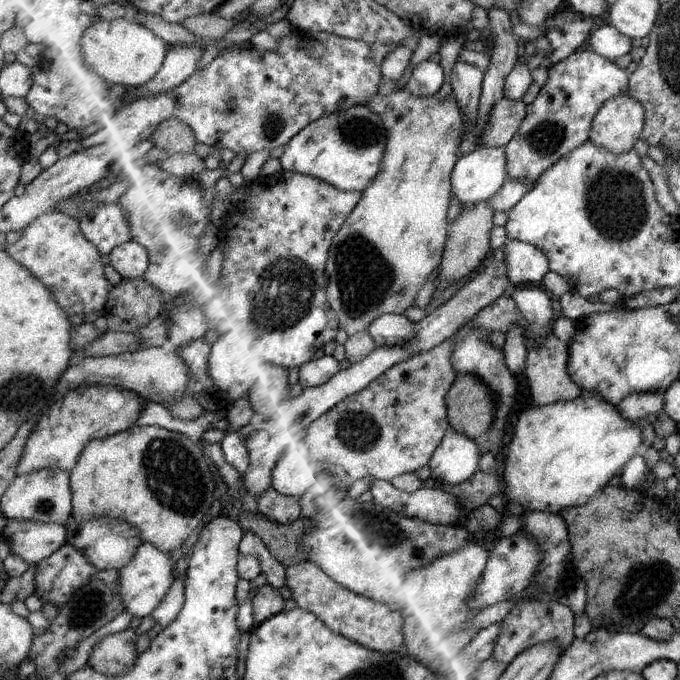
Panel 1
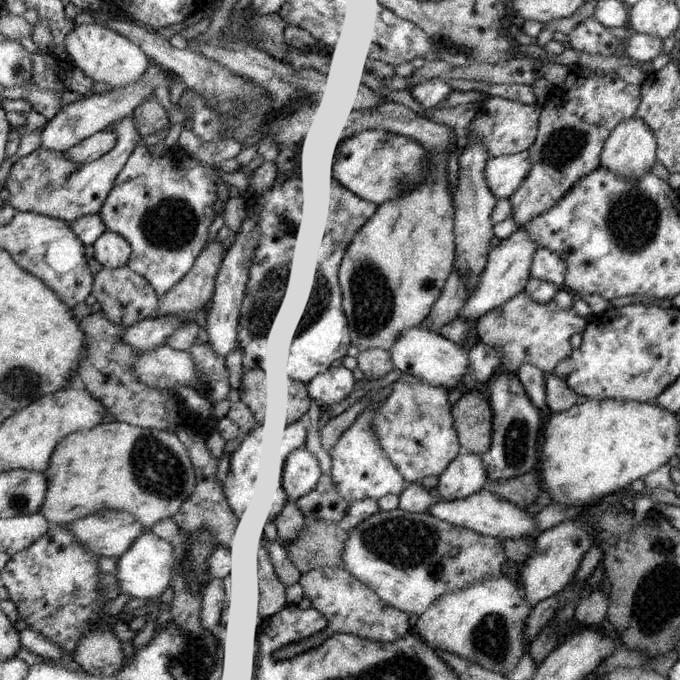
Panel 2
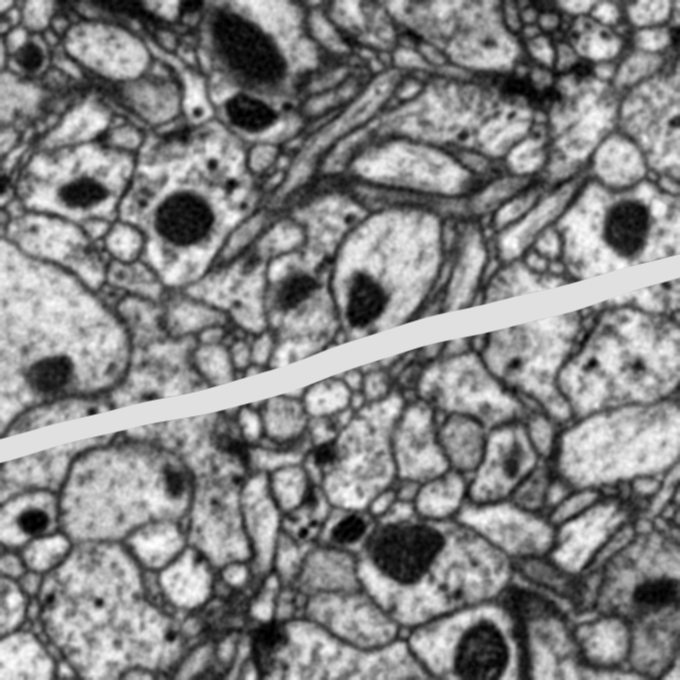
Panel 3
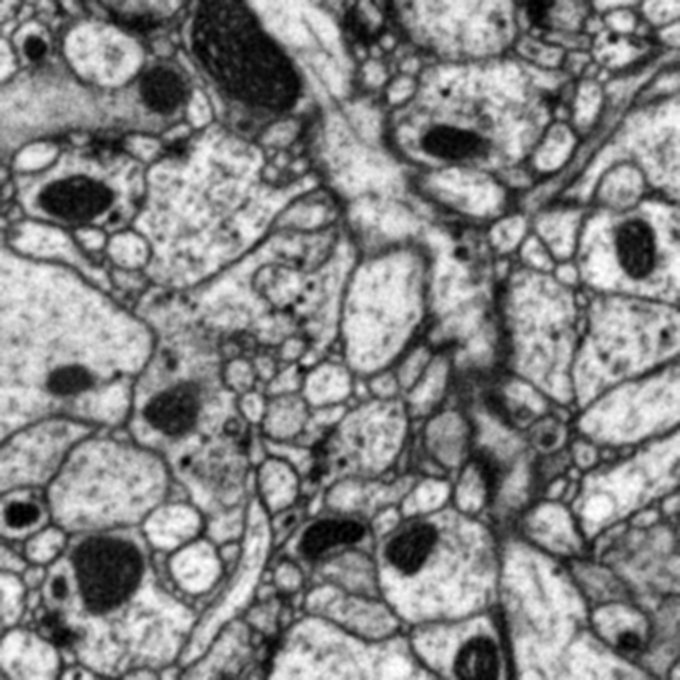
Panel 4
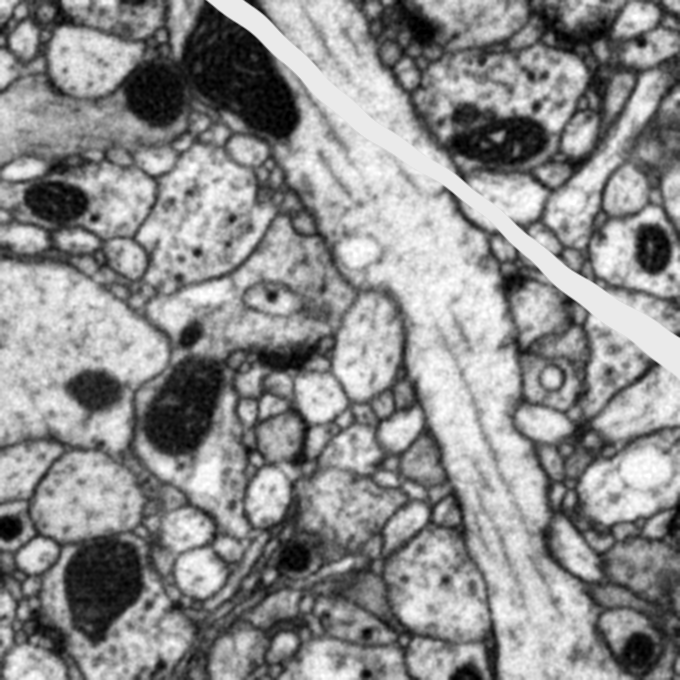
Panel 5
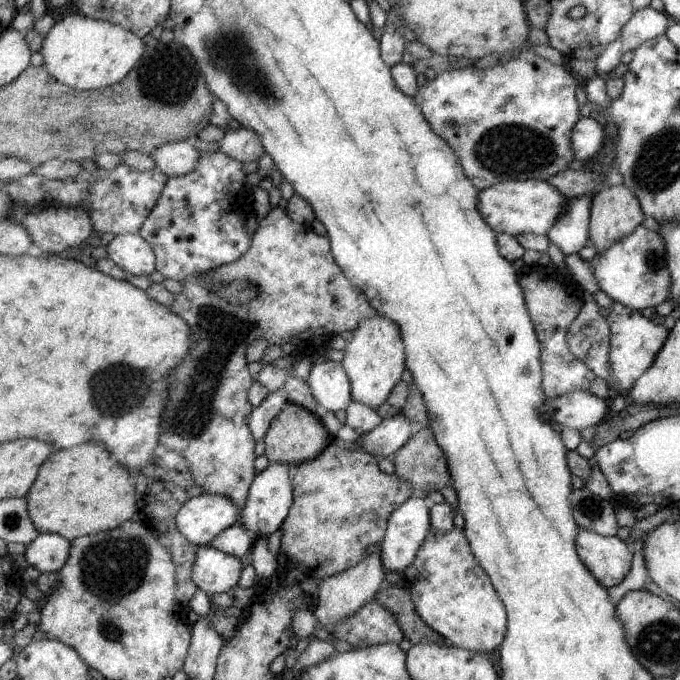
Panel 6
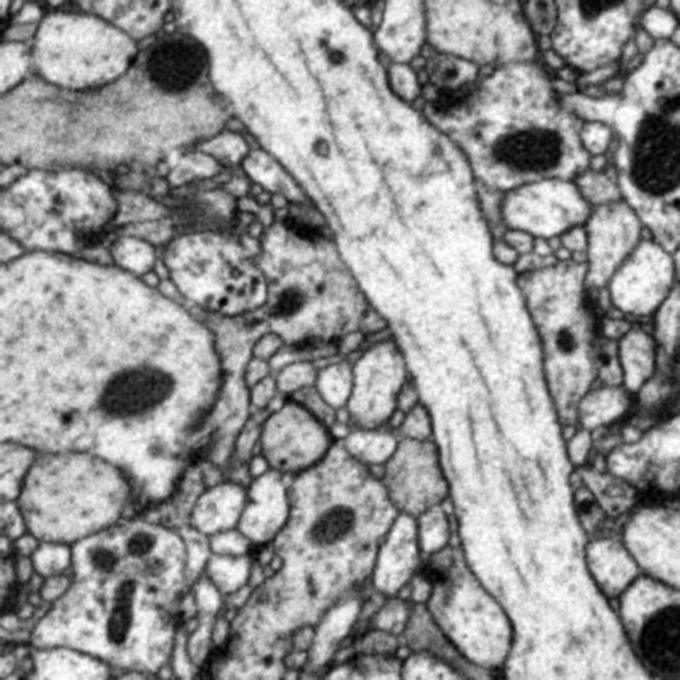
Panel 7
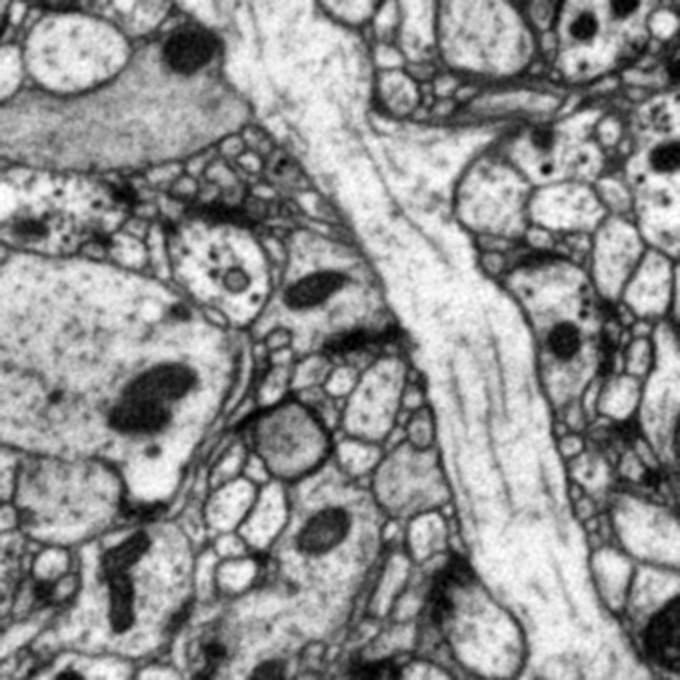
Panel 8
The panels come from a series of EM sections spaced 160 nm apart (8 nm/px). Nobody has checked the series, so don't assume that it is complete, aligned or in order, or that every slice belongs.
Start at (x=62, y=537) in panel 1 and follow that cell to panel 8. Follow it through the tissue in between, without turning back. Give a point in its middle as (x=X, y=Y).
(x=51, y=565)

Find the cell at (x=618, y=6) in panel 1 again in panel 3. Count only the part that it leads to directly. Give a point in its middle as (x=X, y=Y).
(x=648, y=6)

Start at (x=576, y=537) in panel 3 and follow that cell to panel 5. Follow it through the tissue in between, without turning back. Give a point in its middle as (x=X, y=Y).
(x=648, y=476)

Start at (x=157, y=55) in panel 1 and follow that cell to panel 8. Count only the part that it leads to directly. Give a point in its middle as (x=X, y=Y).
(x=67, y=52)

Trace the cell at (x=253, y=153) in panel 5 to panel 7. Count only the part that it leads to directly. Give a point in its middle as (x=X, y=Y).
(x=232, y=148)

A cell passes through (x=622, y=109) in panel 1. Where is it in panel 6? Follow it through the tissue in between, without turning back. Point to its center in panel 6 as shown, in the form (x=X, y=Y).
(x=615, y=212)

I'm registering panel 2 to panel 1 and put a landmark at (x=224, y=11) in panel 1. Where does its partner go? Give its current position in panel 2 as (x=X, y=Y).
(x=209, y=13)

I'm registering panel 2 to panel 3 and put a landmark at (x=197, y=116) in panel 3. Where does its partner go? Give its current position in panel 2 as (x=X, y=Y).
(x=182, y=121)

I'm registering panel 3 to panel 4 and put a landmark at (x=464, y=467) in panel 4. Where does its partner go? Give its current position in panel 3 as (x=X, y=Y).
(x=467, y=477)

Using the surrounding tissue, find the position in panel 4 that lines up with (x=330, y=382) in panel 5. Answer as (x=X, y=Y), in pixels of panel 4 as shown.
(x=339, y=371)

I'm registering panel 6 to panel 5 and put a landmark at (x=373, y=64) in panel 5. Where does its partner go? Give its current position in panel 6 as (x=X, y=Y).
(x=367, y=71)

